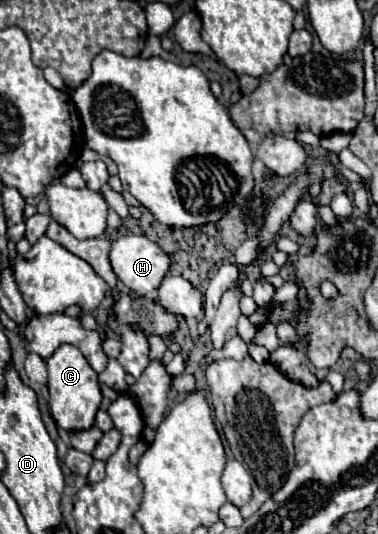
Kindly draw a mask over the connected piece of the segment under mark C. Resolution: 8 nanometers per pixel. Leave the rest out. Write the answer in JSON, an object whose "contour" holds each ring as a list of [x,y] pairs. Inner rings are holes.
{"contour":[[[60,344],[58,350],[46,360],[48,366],[48,394],[50,412],[58,426],[64,430],[86,430],[94,424],[102,394],[98,384],[98,374],[92,370],[84,354],[72,344]]]}

